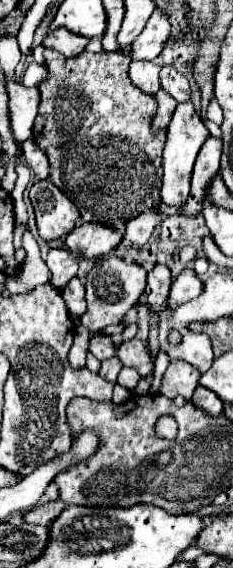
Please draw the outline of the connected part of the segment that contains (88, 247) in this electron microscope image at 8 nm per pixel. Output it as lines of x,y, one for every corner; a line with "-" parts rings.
87,222
77,226
73,232
69,232
65,244
71,252
85,254
87,258
101,258
107,256
111,250
115,250
121,238
123,234
119,230

